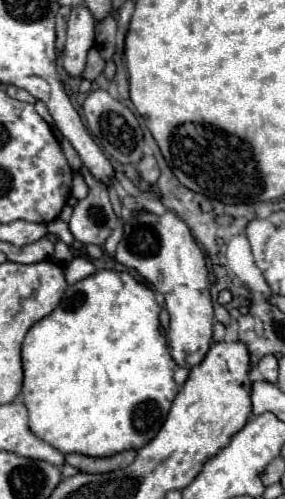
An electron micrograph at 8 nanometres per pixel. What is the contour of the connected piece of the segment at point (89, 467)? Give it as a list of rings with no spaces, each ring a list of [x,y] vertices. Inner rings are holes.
[[[126,449],[126,451],[110,455],[110,457],[88,457],[88,455],[70,453],[70,455],[66,455],[66,463],[74,465],[76,469],[80,469],[84,473],[110,473],[110,471],[116,471],[118,467],[130,465],[134,461],[134,457],[136,457],[134,449]]]

